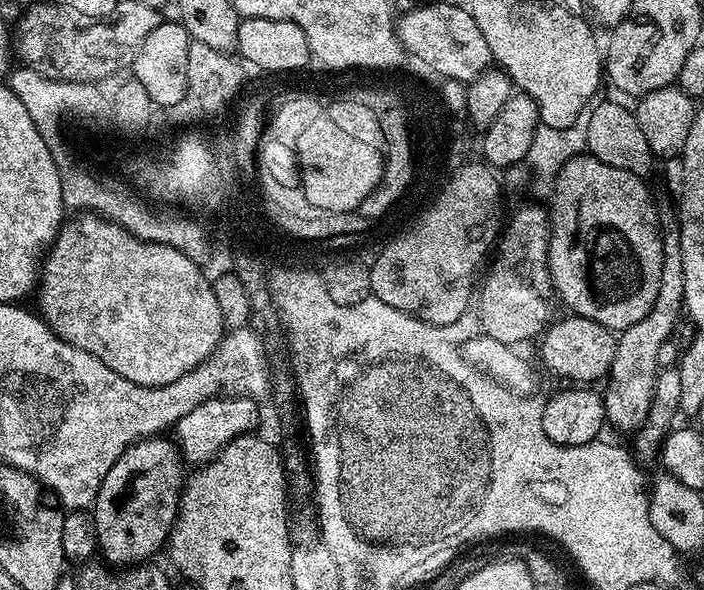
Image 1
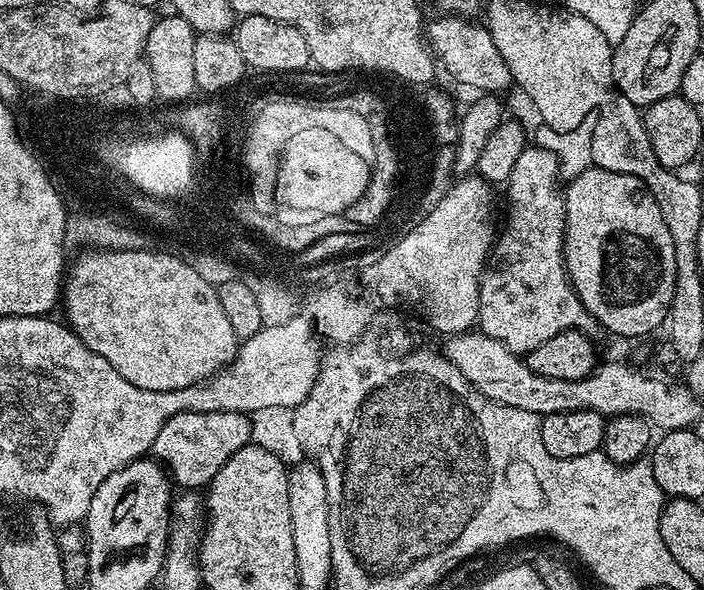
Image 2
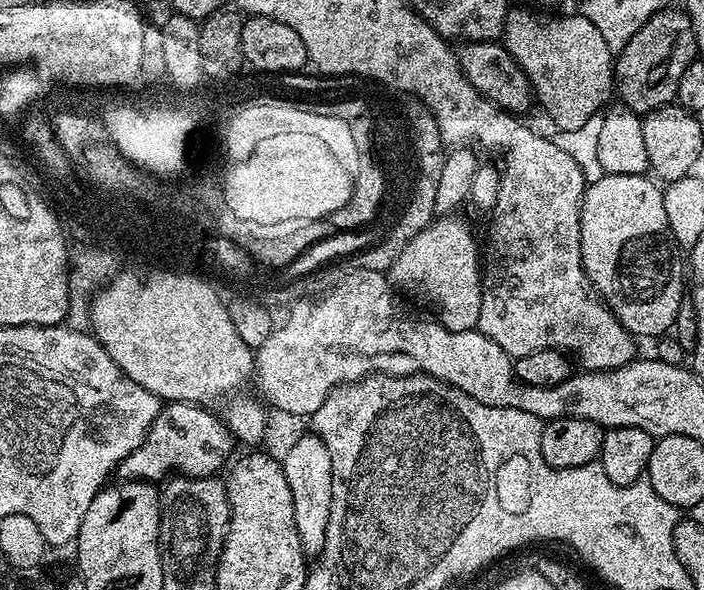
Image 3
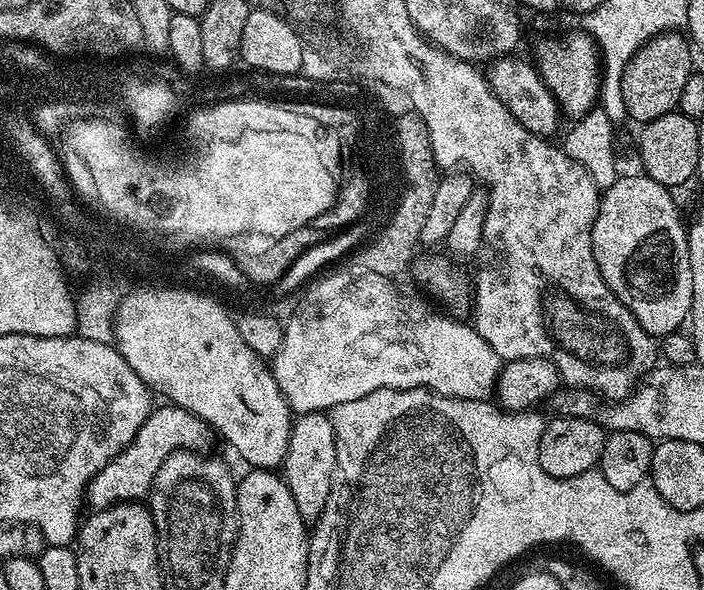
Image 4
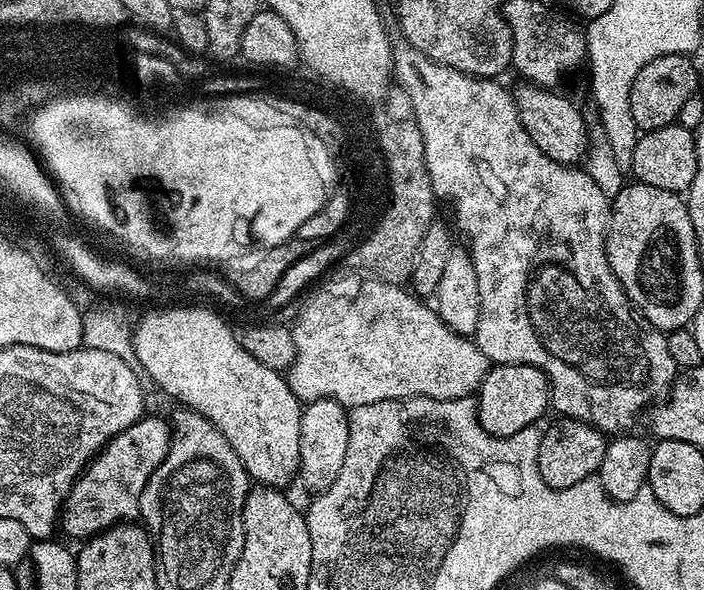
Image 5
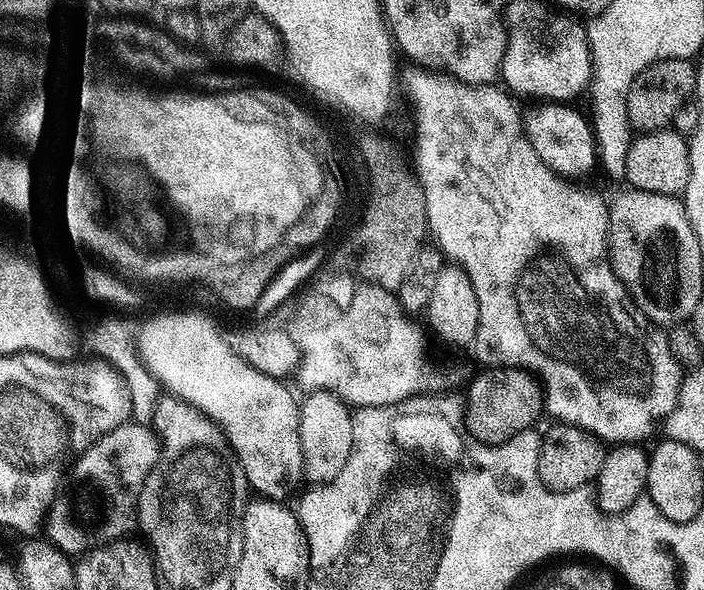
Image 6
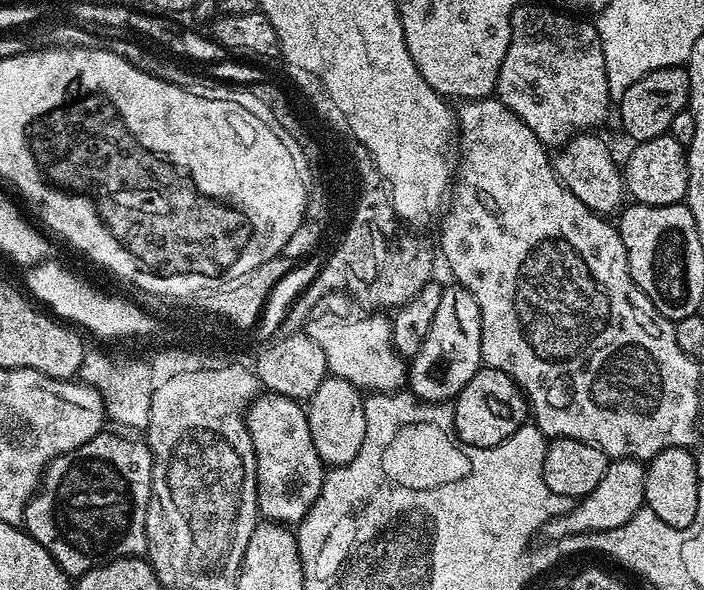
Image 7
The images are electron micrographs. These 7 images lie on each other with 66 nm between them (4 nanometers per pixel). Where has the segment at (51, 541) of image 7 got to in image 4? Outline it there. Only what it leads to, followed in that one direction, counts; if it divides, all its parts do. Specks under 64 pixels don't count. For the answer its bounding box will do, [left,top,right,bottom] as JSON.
[86,402,214,509]

